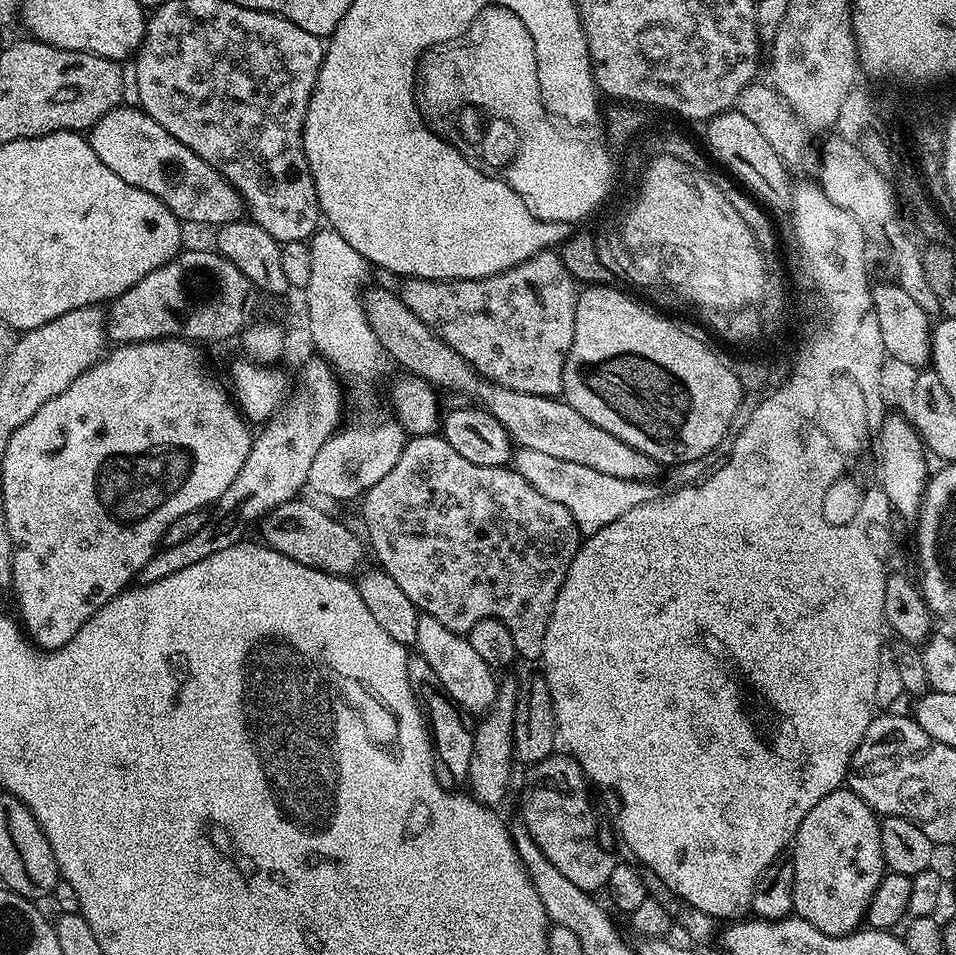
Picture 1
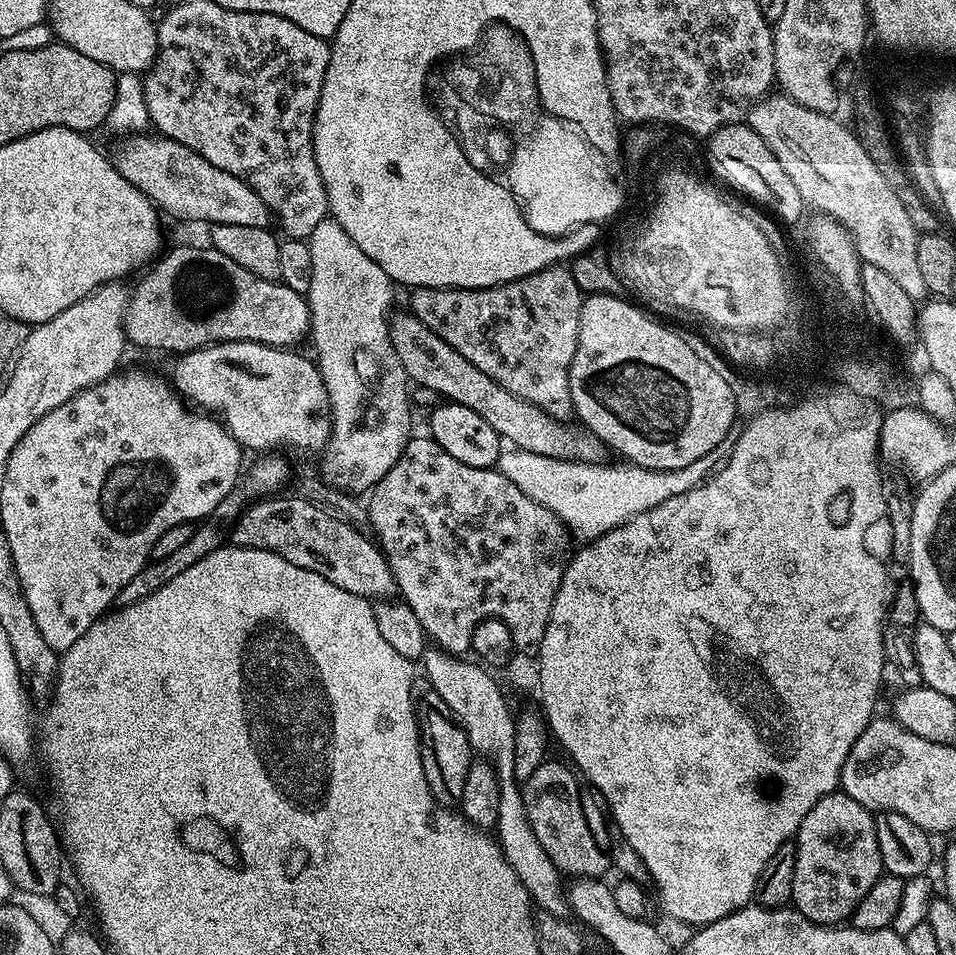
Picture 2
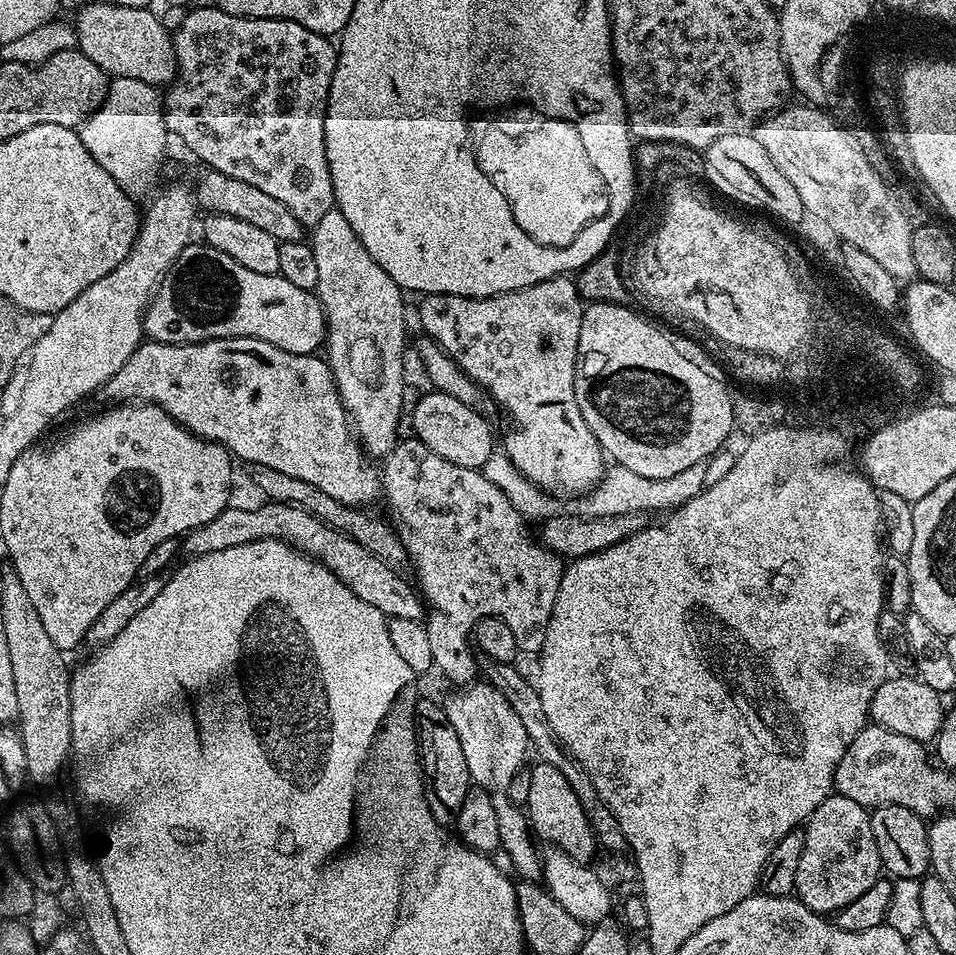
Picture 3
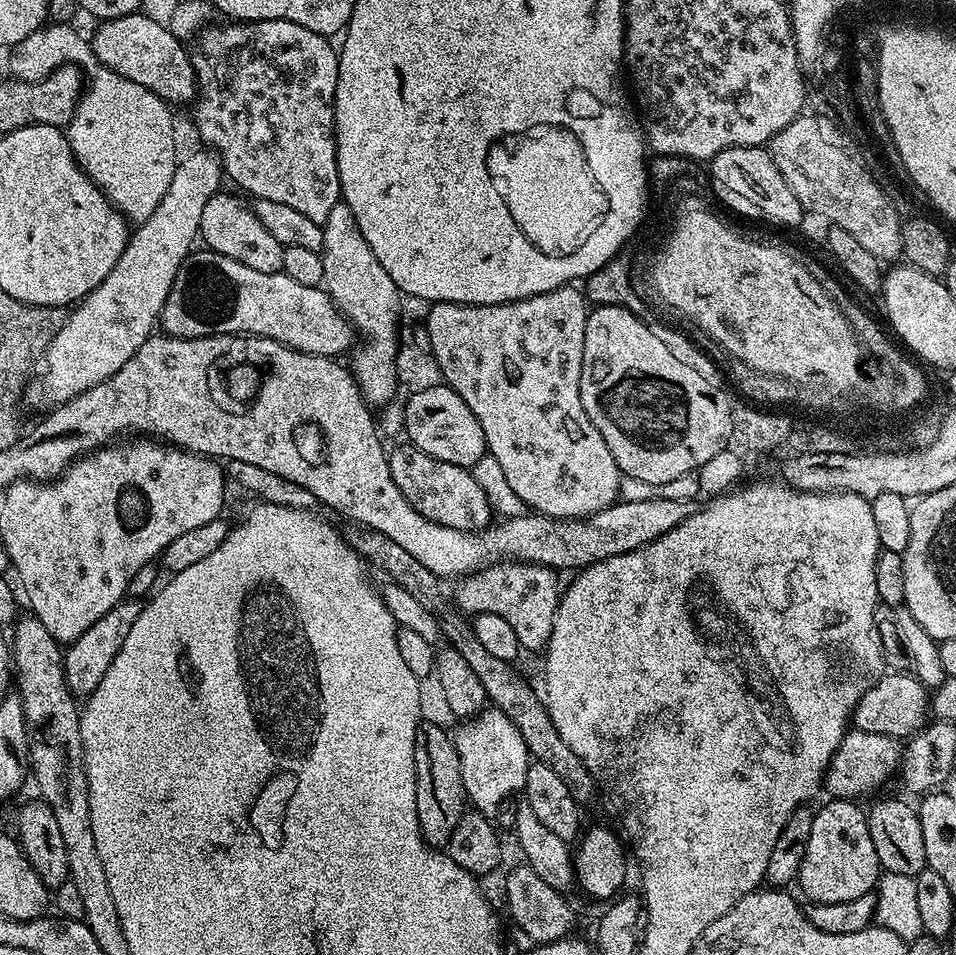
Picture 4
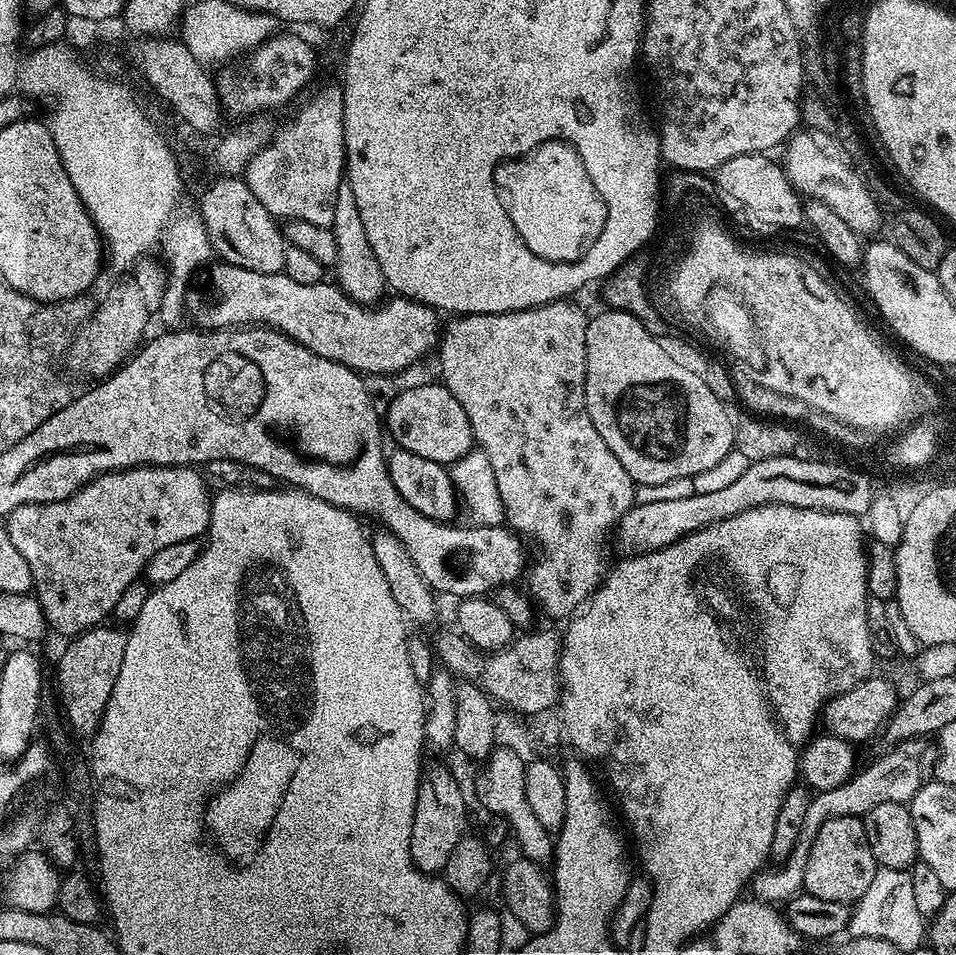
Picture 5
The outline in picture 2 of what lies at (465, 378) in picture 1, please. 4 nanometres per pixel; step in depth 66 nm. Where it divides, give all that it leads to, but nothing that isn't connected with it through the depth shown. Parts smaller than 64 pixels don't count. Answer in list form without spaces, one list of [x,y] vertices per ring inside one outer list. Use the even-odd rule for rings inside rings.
[[[411,311],[398,312],[391,317],[388,333],[394,342],[394,350],[398,350],[398,362],[402,362],[413,385],[421,384],[426,391],[437,392],[445,401],[474,410],[474,414],[478,414],[478,418],[485,420],[489,426],[494,426],[501,441],[511,447],[555,460],[600,462],[605,459],[606,445],[593,432],[580,426],[567,428],[569,425],[565,421],[555,420],[541,408],[510,394],[504,386],[494,382],[494,378],[482,374],[474,362],[462,358],[450,342],[438,338],[438,334],[434,334],[434,330],[430,330],[430,326],[412,315]]]

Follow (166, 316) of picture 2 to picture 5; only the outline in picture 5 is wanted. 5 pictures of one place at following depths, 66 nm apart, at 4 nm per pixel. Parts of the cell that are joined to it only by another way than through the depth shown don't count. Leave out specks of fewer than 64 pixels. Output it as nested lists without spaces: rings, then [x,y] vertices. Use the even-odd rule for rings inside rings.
[[[223,262],[213,263],[204,271],[199,273],[200,288],[189,287],[184,294],[184,311],[187,319],[196,323],[193,325],[197,329],[275,328],[294,342],[306,346],[306,350],[330,358],[330,362],[338,362],[368,378],[406,371],[431,348],[433,351],[442,335],[442,320],[439,320],[437,309],[427,308],[416,300],[392,298],[389,304],[372,307],[350,299],[332,282],[298,286],[294,278],[278,272],[258,274]]]

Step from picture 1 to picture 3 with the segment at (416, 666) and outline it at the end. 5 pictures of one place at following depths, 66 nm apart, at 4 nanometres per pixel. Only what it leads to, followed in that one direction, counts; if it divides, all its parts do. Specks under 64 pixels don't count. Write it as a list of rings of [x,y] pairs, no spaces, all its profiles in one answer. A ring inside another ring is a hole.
[[[424,700],[415,705],[414,719],[418,733],[418,751],[420,753],[420,770],[424,773],[424,797],[430,808],[430,814],[445,826],[455,825],[458,814],[462,810],[462,802],[466,794],[470,791],[472,779],[466,770],[466,754],[462,754],[462,742],[458,742],[458,734],[454,730],[452,723],[448,721],[448,716],[439,703],[431,704]]]

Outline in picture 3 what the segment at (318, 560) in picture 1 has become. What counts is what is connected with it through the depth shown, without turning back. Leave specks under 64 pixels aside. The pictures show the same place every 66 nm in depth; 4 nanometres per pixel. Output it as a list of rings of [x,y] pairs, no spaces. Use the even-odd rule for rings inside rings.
[[[264,502],[261,508],[223,508],[210,522],[185,532],[182,537],[182,552],[185,557],[214,554],[218,550],[226,550],[230,546],[242,546],[255,540],[281,540],[297,552],[303,552],[312,560],[319,560],[335,574],[362,602],[370,602],[374,610],[389,618],[410,618],[423,621],[426,608],[418,602],[418,592],[411,583],[403,580],[401,573],[376,557],[366,548],[359,545],[353,537],[339,532],[318,519],[306,509],[292,504]]]

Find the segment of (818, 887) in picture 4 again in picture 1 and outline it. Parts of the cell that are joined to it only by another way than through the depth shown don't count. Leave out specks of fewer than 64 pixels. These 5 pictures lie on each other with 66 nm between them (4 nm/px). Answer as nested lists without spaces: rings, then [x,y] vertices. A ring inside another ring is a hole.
[[[847,786],[826,794],[802,818],[790,859],[794,866],[795,915],[831,936],[857,931],[868,915],[874,890],[886,875],[877,813]]]

